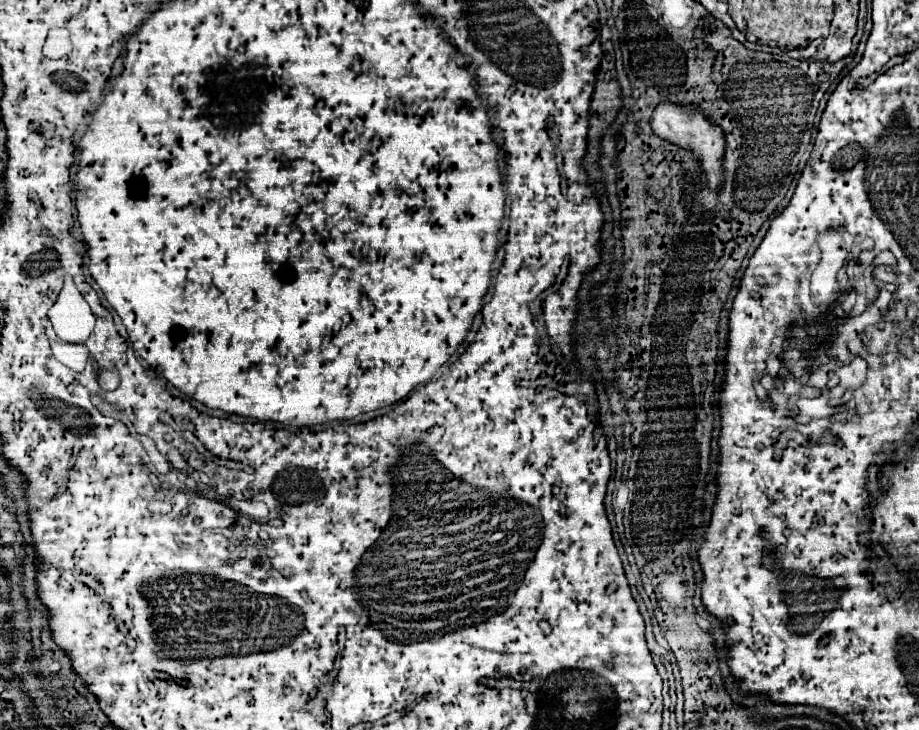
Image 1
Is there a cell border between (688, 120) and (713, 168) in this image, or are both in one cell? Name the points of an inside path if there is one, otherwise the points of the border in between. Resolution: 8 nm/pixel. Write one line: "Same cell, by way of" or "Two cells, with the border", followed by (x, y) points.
Same cell, by way of (708, 142)

